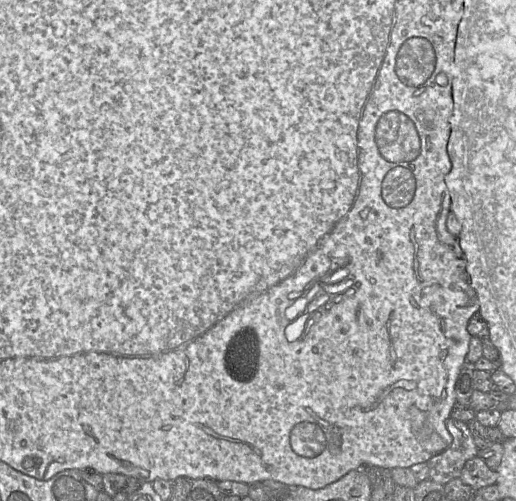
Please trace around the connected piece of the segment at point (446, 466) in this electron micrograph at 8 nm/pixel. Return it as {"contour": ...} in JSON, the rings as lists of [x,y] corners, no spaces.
{"contour":[[[450,417],[446,426],[453,439],[451,445],[427,461],[429,478],[441,485],[459,478],[465,463],[477,456],[479,451],[467,423]]]}

